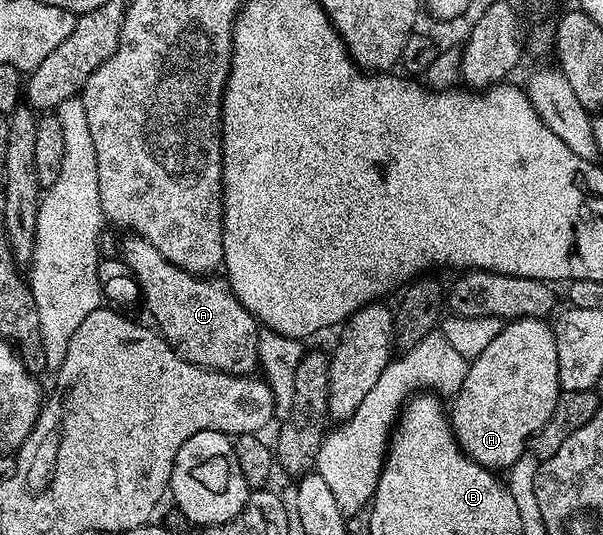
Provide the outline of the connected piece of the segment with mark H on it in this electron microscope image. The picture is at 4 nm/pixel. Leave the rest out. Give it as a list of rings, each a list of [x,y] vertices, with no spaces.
[[[512,318],[504,325],[503,331],[492,340],[489,348],[485,348],[485,352],[481,352],[481,356],[470,359],[465,380],[459,391],[453,395],[452,402],[455,403],[449,406],[449,421],[451,430],[455,434],[455,442],[461,447],[464,454],[469,455],[474,462],[481,464],[486,470],[506,472],[519,457],[528,453],[531,437],[543,427],[545,420],[549,420],[549,416],[553,416],[553,408],[557,408],[560,393],[559,373],[557,372],[557,340],[552,323],[542,318]]]

